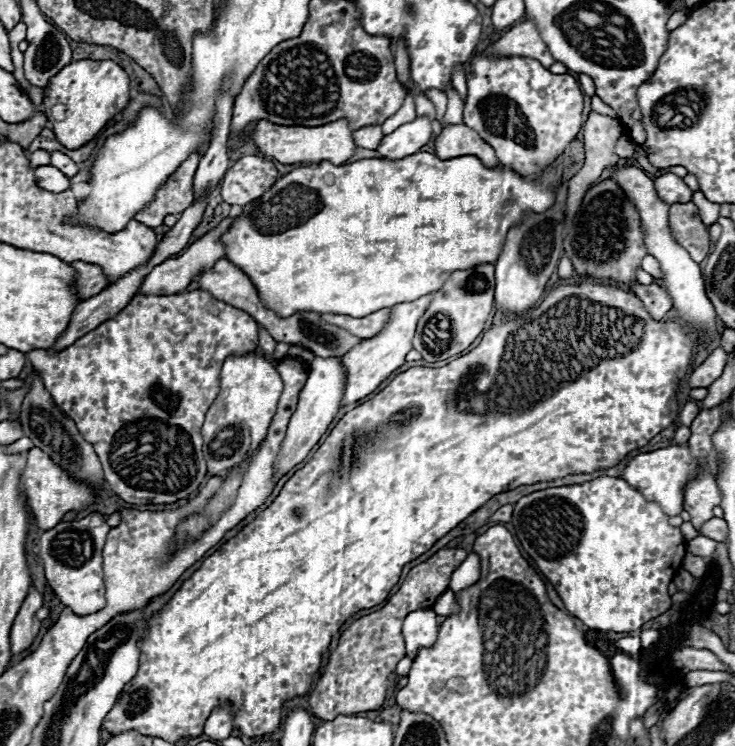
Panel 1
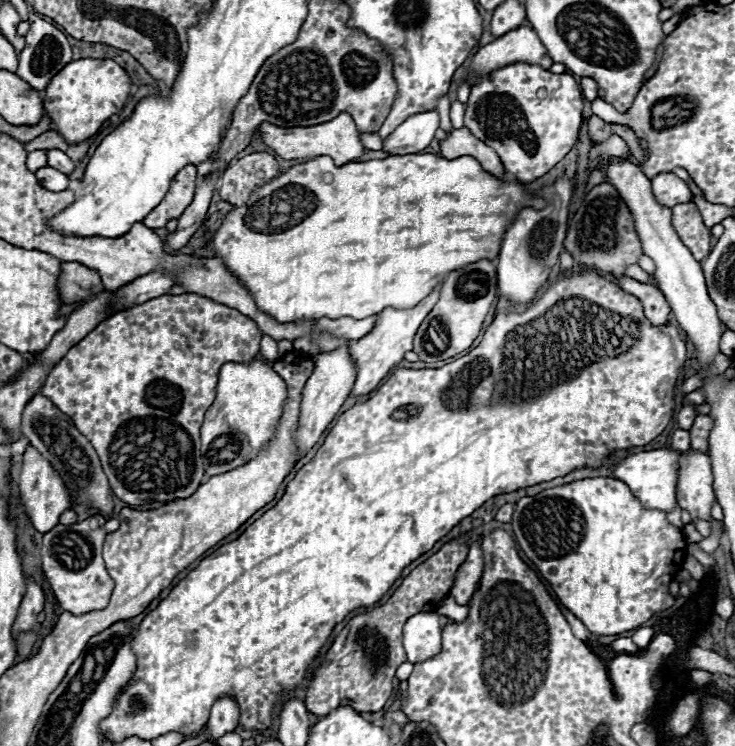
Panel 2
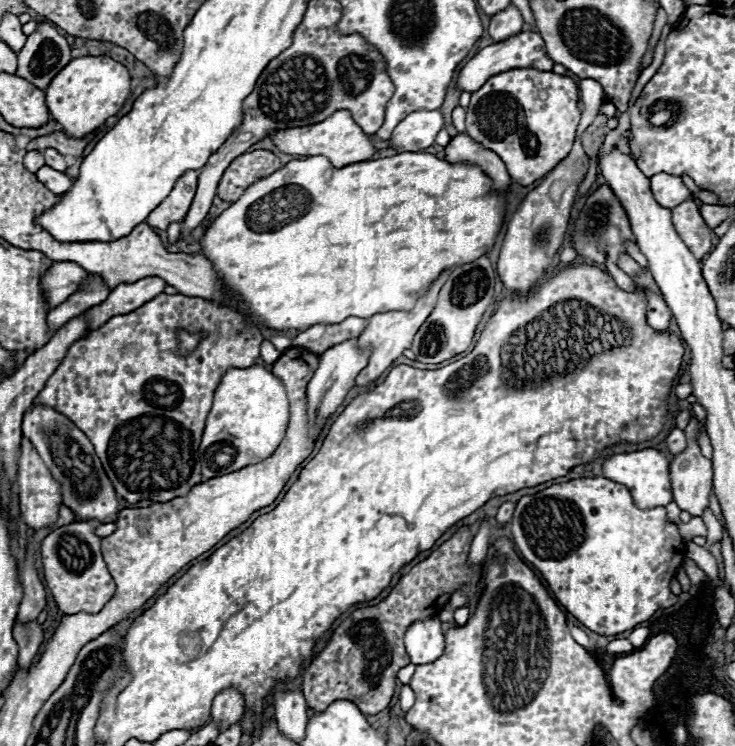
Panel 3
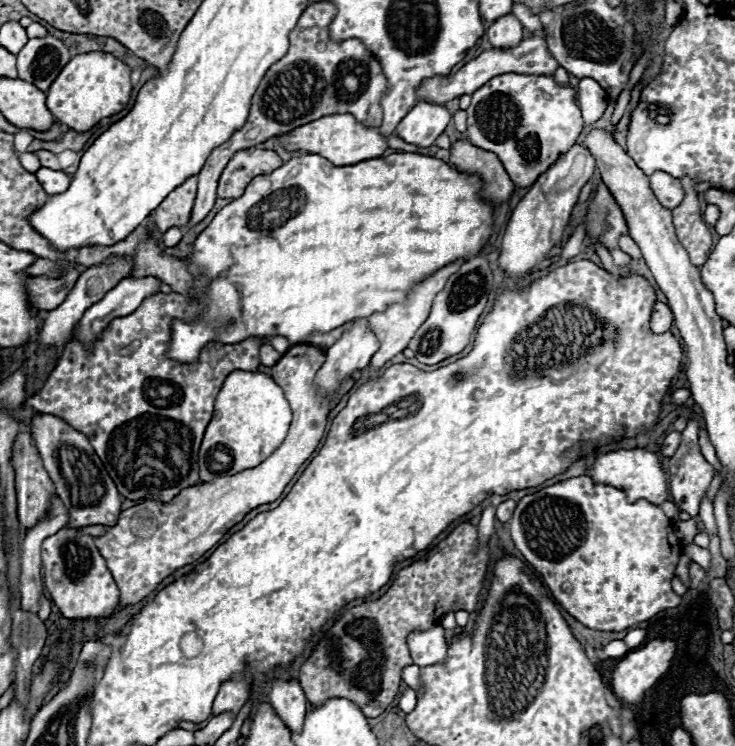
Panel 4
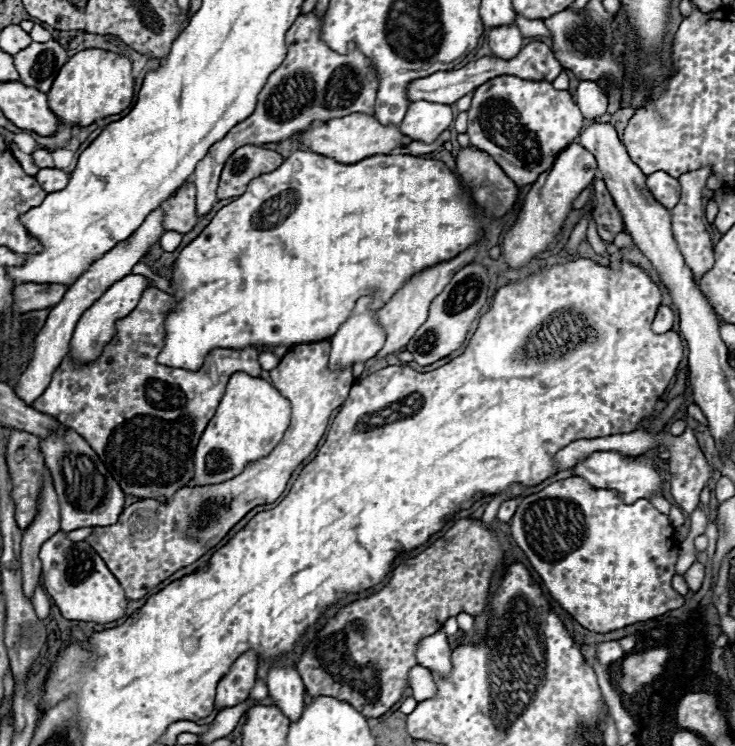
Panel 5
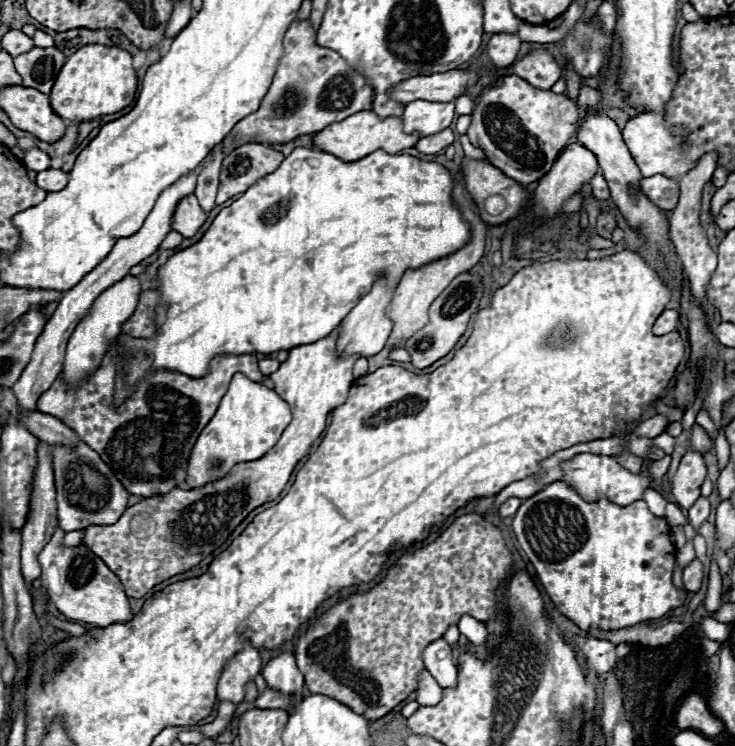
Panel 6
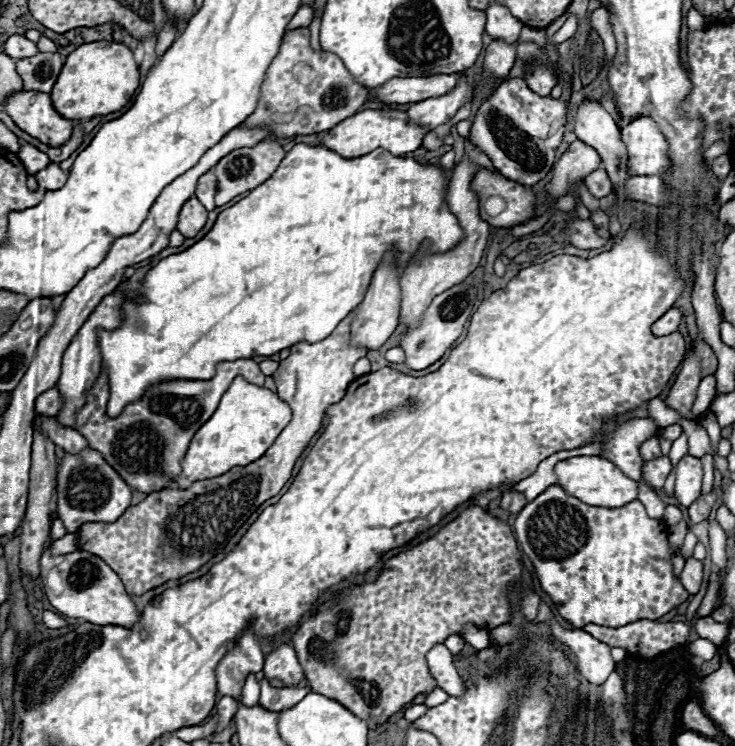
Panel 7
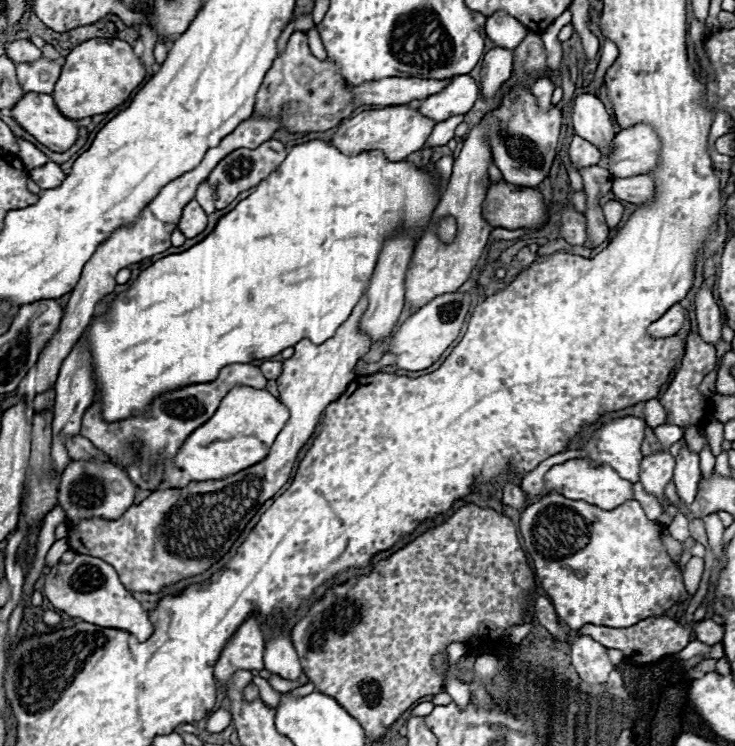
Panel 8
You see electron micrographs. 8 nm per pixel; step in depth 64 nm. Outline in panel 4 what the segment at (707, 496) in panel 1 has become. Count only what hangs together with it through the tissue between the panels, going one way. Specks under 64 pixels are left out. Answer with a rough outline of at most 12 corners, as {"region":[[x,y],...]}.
{"region":[[684,430],[670,458],[670,492],[690,516],[714,478],[698,446]]}

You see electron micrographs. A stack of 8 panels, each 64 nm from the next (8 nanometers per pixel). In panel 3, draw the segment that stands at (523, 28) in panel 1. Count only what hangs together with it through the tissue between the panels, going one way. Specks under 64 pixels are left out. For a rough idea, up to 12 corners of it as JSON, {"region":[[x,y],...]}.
{"region":[[522,30],[482,48],[458,88],[478,90],[510,68],[552,70],[540,34]]}

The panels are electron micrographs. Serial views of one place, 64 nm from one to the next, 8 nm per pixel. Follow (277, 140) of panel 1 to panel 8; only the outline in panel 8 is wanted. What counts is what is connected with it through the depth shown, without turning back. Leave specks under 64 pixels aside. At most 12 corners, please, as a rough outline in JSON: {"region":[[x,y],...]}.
{"region":[[386,106],[344,120],[330,142],[344,154],[380,148],[404,160],[432,120]]}

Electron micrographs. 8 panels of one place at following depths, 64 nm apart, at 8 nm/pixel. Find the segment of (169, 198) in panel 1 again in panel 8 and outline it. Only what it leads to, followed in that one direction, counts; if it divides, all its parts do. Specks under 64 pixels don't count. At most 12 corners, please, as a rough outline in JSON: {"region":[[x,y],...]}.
{"region":[[196,200],[184,206],[178,230],[186,238],[198,236],[208,222]]}

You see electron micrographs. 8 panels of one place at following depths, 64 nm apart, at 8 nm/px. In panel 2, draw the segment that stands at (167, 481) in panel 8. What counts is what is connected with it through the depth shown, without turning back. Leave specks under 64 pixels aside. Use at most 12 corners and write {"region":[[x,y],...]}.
{"region":[[264,360],[226,362],[202,424],[202,450],[240,440],[216,476],[252,460],[274,434],[286,384]]}

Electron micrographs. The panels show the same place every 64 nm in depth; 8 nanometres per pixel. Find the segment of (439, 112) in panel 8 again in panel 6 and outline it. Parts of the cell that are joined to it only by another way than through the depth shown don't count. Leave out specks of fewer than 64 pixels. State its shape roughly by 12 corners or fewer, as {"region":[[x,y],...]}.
{"region":[[454,102],[406,104],[404,132],[434,136],[454,120]]}

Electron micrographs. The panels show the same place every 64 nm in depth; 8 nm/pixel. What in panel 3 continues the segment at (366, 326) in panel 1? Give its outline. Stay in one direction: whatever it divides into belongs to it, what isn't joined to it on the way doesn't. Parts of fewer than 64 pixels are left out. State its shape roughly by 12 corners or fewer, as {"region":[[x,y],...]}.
{"region":[[368,318],[314,324],[292,338],[296,348],[322,354],[334,344],[360,336]]}

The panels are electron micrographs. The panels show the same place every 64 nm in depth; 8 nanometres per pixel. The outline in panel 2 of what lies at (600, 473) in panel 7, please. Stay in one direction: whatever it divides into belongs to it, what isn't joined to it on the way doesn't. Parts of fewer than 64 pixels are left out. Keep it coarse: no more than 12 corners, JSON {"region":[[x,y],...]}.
{"region":[[638,452],[614,464],[644,508],[672,512],[682,452]]}

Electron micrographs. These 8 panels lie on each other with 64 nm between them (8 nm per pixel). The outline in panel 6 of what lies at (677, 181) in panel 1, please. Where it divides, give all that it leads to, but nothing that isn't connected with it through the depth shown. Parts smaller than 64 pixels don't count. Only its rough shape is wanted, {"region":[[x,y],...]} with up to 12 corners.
{"region":[[654,174],[640,188],[662,210],[678,204],[676,180]]}

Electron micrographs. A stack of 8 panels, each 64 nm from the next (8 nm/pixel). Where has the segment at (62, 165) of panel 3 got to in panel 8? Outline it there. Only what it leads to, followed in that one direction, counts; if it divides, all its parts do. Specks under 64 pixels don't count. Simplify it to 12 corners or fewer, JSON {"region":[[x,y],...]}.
{"region":[[18,138],[22,164],[34,170],[48,162],[34,144]]}

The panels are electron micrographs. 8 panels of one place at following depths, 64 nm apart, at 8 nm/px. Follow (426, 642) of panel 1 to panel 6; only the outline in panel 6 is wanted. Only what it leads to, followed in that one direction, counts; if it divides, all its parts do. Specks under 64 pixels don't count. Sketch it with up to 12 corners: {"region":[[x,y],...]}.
{"region":[[444,638],[424,648],[422,662],[442,688],[456,684],[452,648]]}

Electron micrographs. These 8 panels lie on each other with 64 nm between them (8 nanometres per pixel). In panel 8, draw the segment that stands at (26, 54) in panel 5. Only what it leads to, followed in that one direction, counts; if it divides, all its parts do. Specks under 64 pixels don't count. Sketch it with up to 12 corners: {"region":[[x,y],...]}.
{"region":[[50,58],[16,64],[26,92],[52,94],[62,64]]}

